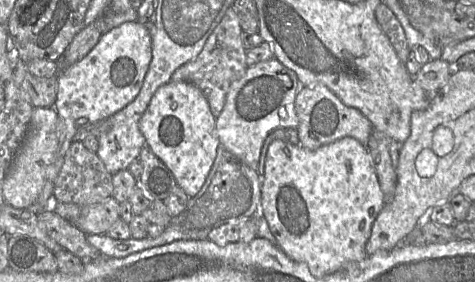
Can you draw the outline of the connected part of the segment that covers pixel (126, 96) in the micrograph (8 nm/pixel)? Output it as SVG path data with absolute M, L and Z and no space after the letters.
M137 20L122 23L102 34L95 47L81 61L59 73L55 102L59 115L58 149L37 202L27 209L37 215L46 210L47 201L54 195L55 181L77 131L83 125L91 125L111 117L132 102L142 88L151 60L151 35Z

